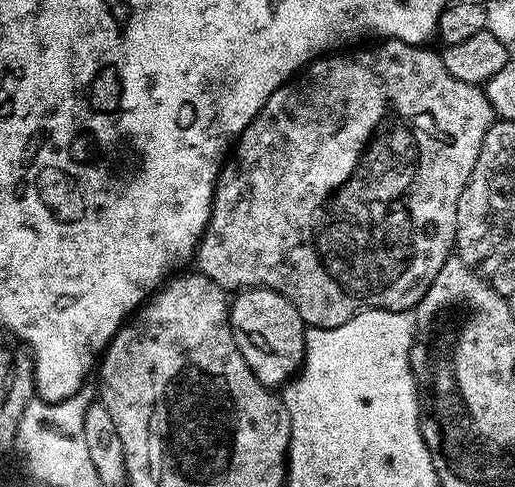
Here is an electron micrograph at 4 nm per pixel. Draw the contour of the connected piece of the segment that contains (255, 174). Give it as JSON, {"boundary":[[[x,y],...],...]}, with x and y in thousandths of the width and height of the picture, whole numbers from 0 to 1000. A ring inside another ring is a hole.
{"boundary":[[[738,82],[717,94],[722,94],[717,103],[693,101],[683,107],[693,111],[678,119],[674,109],[660,107],[600,127],[567,166],[540,179],[524,205],[517,205],[501,238],[466,273],[447,322],[427,343],[412,433],[396,483],[381,503],[377,546],[386,561],[421,579],[439,600],[476,591],[536,595],[579,632],[579,649],[586,649],[598,674],[616,669],[639,678],[672,665],[672,657],[701,637],[800,637],[814,624],[843,567],[850,567],[858,542],[880,520],[889,411],[920,353],[920,329],[928,329],[928,312],[936,312],[936,287],[944,287],[944,271],[959,248],[955,216],[938,183],[889,164],[889,156],[874,156],[860,117],[849,105],[845,111],[831,103],[839,99],[759,82]]]}

